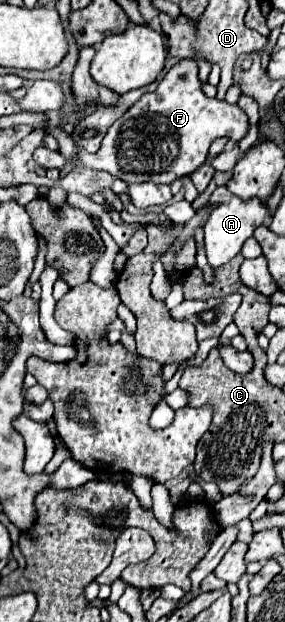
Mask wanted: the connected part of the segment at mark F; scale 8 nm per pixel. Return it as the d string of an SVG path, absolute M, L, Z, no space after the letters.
M181 59L159 81L157 91L145 93L123 117L119 117L107 131L95 155L79 149L73 167L89 167L107 171L125 183L153 181L173 183L181 175L191 175L205 163L209 145L217 137L231 137L239 143L249 131L247 113L227 103L225 99L207 97L197 77L199 67L195 59Z

